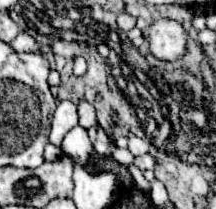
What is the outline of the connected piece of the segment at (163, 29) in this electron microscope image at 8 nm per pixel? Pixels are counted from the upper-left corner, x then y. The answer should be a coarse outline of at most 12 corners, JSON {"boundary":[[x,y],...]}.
{"boundary":[[159,18],[143,28],[149,52],[175,62],[187,52],[181,22]]}

